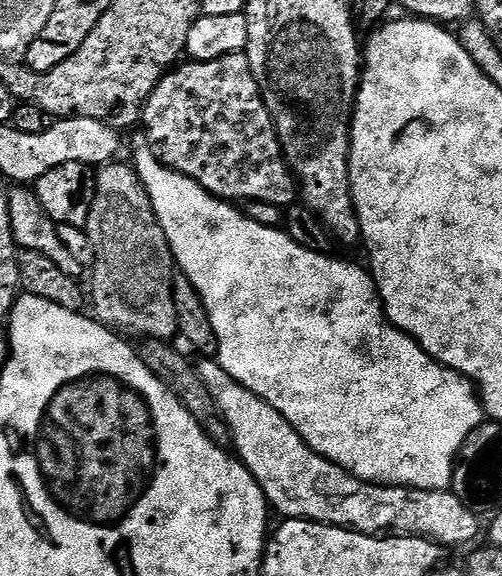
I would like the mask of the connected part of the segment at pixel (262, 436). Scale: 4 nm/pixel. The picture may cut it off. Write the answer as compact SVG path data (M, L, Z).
M202 359L196 365L200 379L204 379L204 387L208 387L212 400L224 419L230 432L230 441L234 445L233 452L239 461L252 471L256 483L264 491L266 500L275 514L282 519L297 519L299 521L319 521L325 525L341 525L348 529L356 529L360 533L371 535L386 535L393 531L398 535L412 537L427 537L443 547L449 545L466 545L478 533L479 514L471 509L466 502L461 501L452 491L424 491L423 489L406 489L403 485L373 485L370 481L361 481L344 471L336 463L324 459L290 426L288 419L276 411L260 395L248 391L216 359Z

